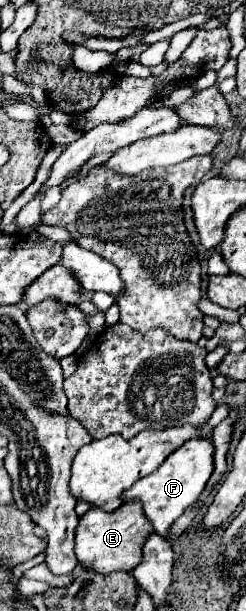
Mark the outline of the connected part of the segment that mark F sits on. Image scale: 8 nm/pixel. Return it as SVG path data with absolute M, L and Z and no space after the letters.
M189 439L183 447L177 447L175 453L167 455L167 459L157 467L157 471L139 479L131 489L123 491L121 497L125 503L139 501L143 505L143 513L147 515L149 523L153 523L153 529L165 537L165 533L169 531L169 525L199 499L211 473L213 473L211 439Z

